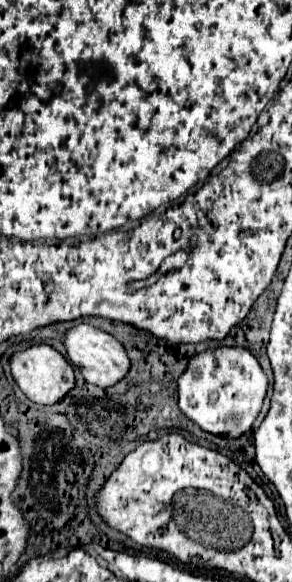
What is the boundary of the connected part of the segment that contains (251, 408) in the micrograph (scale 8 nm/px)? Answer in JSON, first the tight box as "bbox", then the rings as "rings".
{"bbox":[178,347,268,439],"rings":[[[220,347],[194,355],[186,373],[178,379],[180,411],[202,431],[238,439],[252,429],[262,409],[268,379],[256,357],[242,347]]]}

